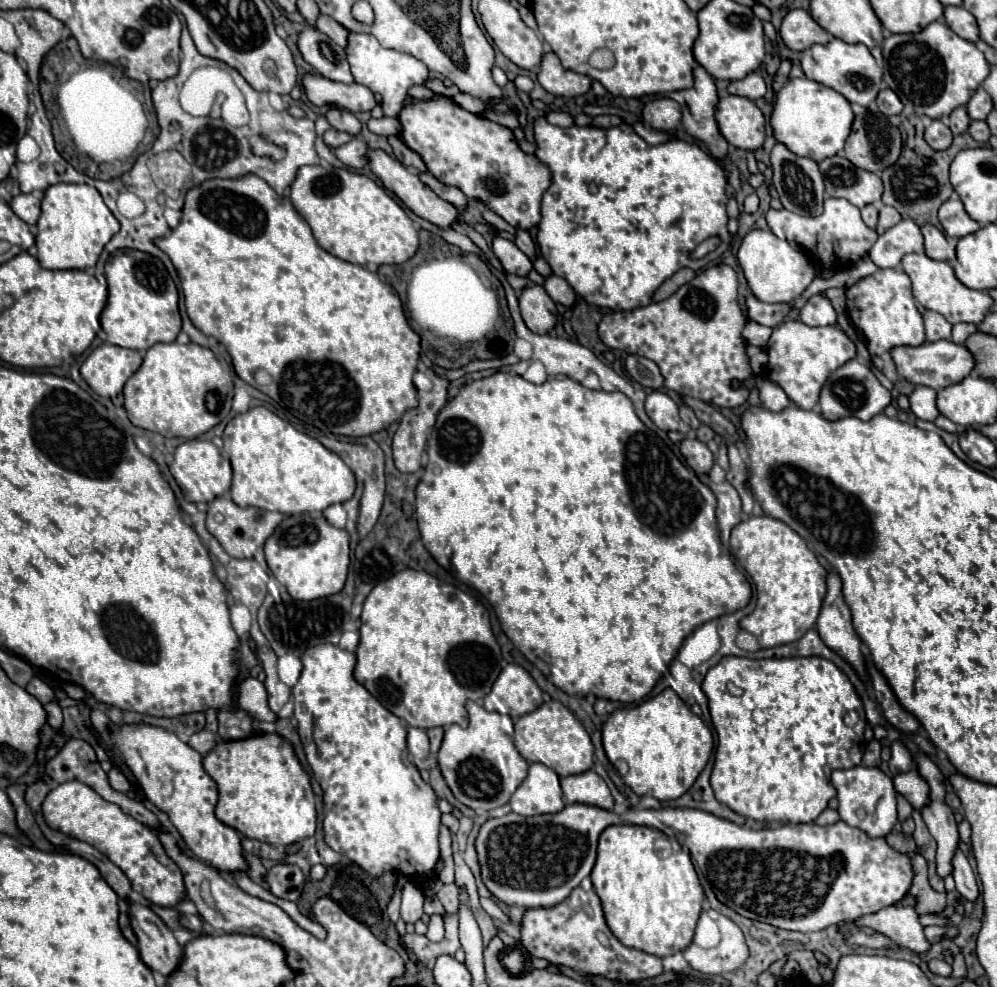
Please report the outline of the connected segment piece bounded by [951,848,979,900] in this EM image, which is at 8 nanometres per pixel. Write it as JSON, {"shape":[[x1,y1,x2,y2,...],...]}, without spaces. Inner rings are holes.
{"shape":[[957,848,951,862,953,862,953,876,955,876,955,882,957,882,957,890,961,894,967,894,967,900,977,900,977,896,979,896,977,880,975,880,973,868,969,866,969,860,961,852,961,848]]}

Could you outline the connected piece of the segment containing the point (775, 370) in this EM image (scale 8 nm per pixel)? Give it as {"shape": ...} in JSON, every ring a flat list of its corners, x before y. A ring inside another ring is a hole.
{"shape":[[789,320,773,330,767,344,769,378,775,380,785,394,799,406,813,410,819,402,819,392,831,372,855,358,853,340,839,326,807,326,799,320]]}

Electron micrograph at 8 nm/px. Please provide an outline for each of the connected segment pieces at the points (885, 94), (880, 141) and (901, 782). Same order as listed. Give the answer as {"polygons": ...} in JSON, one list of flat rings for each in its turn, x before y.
{"polygons":[[[885,88,885,90,879,92,879,96,877,96,877,106,879,106,879,110,881,110,885,116,899,114,899,112,903,110,901,100,899,100,897,94,895,94,893,90,889,90,889,88]],[[883,114,855,116,845,142,845,156,863,170,881,172,897,162,901,154,901,132]],[[917,770,899,774,895,776,893,782,895,782,895,790,901,792,911,802,913,808,921,810,929,802,929,788]]]}

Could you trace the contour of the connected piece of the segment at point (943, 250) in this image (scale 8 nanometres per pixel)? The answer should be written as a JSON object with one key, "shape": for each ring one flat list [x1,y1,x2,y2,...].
{"shape":[[923,224,921,232,925,236,925,254,933,260,947,260,947,238,931,224]]}

